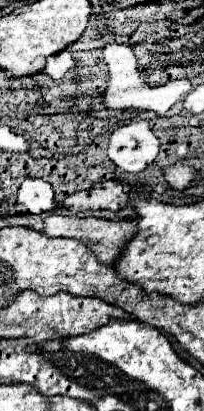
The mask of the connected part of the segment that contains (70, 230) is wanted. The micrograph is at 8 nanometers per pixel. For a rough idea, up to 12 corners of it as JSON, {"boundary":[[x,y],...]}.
{"boundary":[[51,213],[47,237],[83,241],[111,265],[135,235],[127,219],[69,217]]}

